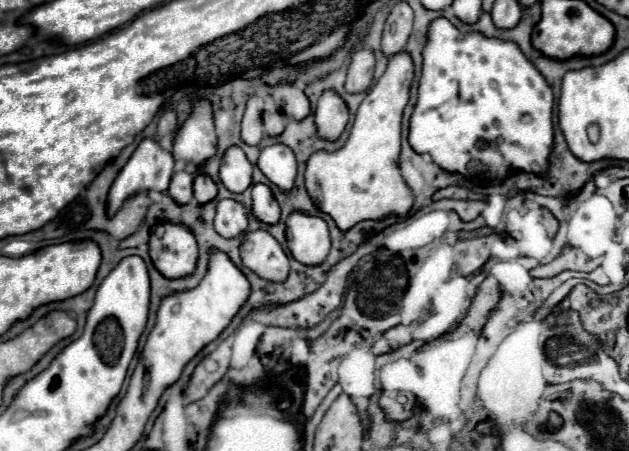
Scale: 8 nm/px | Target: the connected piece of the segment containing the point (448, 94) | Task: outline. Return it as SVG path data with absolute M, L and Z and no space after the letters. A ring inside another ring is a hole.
M438 18L428 28L428 42L426 42L426 48L424 48L422 56L424 56L424 64L422 64L420 84L418 84L418 102L416 102L412 118L410 118L410 146L418 154L430 154L432 162L436 166L440 166L444 172L462 174L462 176L466 174L466 164L470 160L480 160L480 162L488 164L490 168L494 168L494 172L498 174L500 180L506 180L508 176L512 176L512 172L536 172L536 176L544 176L544 172L548 172L548 156L550 156L552 144L554 144L554 128L552 128L554 96L552 96L552 90L546 84L544 76L534 68L532 62L526 60L526 56L520 52L520 48L516 44L502 42L502 40L496 40L496 38L484 38L482 34L462 36L446 18ZM526 114L530 118L522 120L522 116L526 116Z

